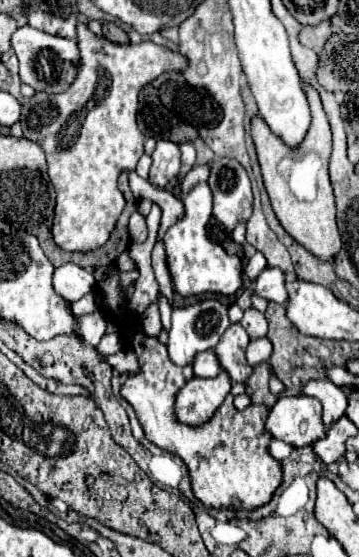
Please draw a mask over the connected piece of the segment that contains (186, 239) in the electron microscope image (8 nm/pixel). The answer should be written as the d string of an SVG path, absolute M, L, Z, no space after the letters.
M197 184L187 198L183 198L185 204L185 218L171 226L163 238L165 248L167 248L167 266L175 284L175 290L181 296L195 296L195 294L205 294L205 292L217 292L217 294L235 294L241 288L241 260L237 256L229 256L223 246L212 241L207 235L207 225L212 216L213 196L209 184Z

